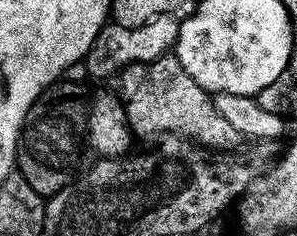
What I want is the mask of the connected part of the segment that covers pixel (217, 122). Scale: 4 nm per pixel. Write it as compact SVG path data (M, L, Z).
M176 54L161 55L146 63L132 63L117 72L115 82L115 93L121 99L134 136L182 135L184 139L222 153L242 142L243 136L215 109L210 92L202 89L191 73L183 69Z

